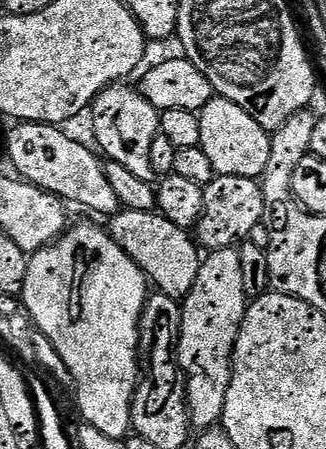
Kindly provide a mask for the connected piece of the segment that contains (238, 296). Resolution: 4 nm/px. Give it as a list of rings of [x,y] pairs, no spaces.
[[[233,246],[211,250],[203,258],[200,275],[196,275],[196,287],[192,287],[192,291],[183,298],[180,305],[182,328],[178,339],[178,362],[182,364],[182,369],[187,376],[186,396],[190,398],[190,419],[195,430],[205,431],[221,422],[230,386],[230,366],[234,360],[234,344],[246,314],[247,304],[239,250]]]

